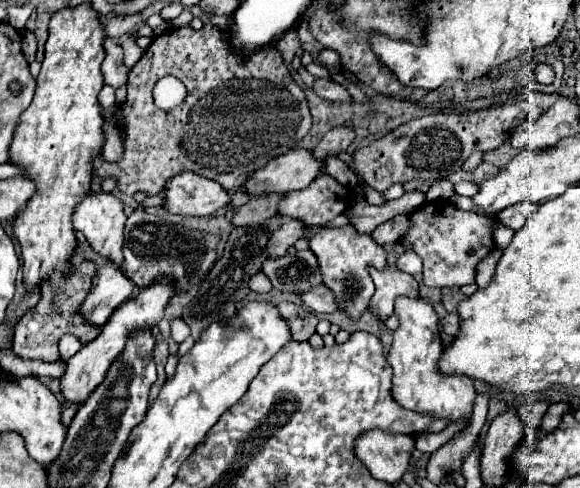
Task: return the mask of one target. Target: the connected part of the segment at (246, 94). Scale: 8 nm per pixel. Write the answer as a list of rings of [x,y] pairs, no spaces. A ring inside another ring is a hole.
[[[206,23],[198,31],[192,27],[170,27],[162,35],[158,35],[130,71],[128,99],[120,107],[120,113],[124,117],[124,159],[120,163],[106,163],[104,157],[96,157],[94,175],[116,177],[118,189],[128,195],[134,195],[136,191],[156,195],[166,187],[166,181],[170,181],[170,177],[176,177],[184,171],[194,171],[202,177],[214,177],[214,181],[234,193],[246,181],[246,177],[266,165],[266,161],[272,161],[274,157],[280,157],[282,153],[294,149],[312,125],[306,95],[290,77],[290,71],[286,69],[278,47],[266,45],[252,55],[238,53],[236,49],[232,49],[228,33],[212,23]],[[166,75],[178,77],[188,89],[184,103],[180,103],[172,111],[158,109],[152,97],[156,81]]]

